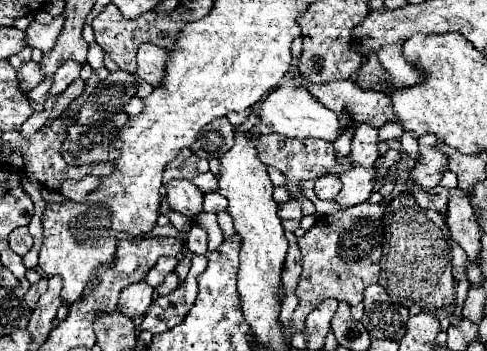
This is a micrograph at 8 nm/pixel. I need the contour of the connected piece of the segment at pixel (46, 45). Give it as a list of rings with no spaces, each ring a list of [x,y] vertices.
[[[56,17],[52,21],[52,25],[36,25],[36,21],[30,23],[30,27],[24,31],[26,33],[26,47],[32,47],[32,49],[36,47],[42,53],[50,51],[58,39],[62,23],[64,23],[62,17]]]

